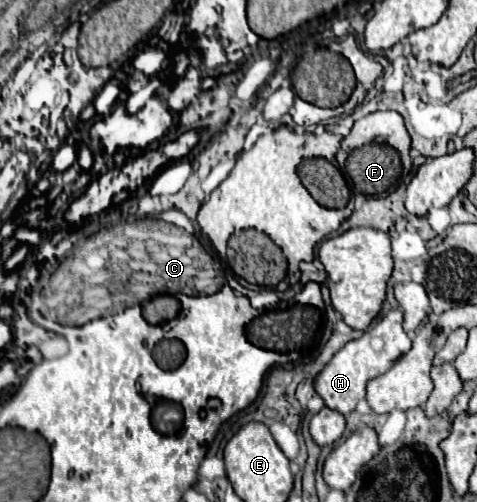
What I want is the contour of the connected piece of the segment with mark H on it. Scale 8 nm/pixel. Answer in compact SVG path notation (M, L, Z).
M390 310L386 316L382 316L372 328L368 328L360 338L350 340L334 358L328 362L328 366L318 374L314 388L324 398L326 406L348 416L356 404L366 396L366 384L390 370L390 366L412 348L410 336L402 328L402 310Z

